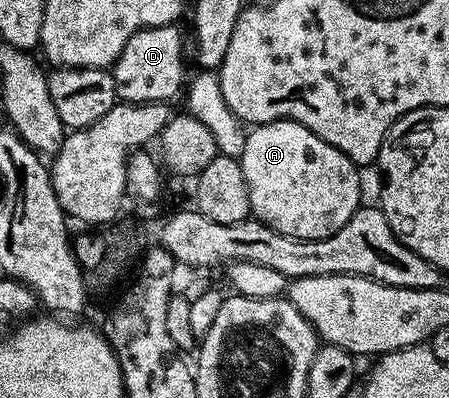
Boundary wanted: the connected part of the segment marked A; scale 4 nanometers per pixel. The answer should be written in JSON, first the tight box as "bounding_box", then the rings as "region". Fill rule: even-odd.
{"bounding_box":[240,120,360,240],"region":[[[295,120],[251,127],[240,159],[253,219],[261,220],[280,234],[297,240],[328,238],[360,207],[359,165]]]}

